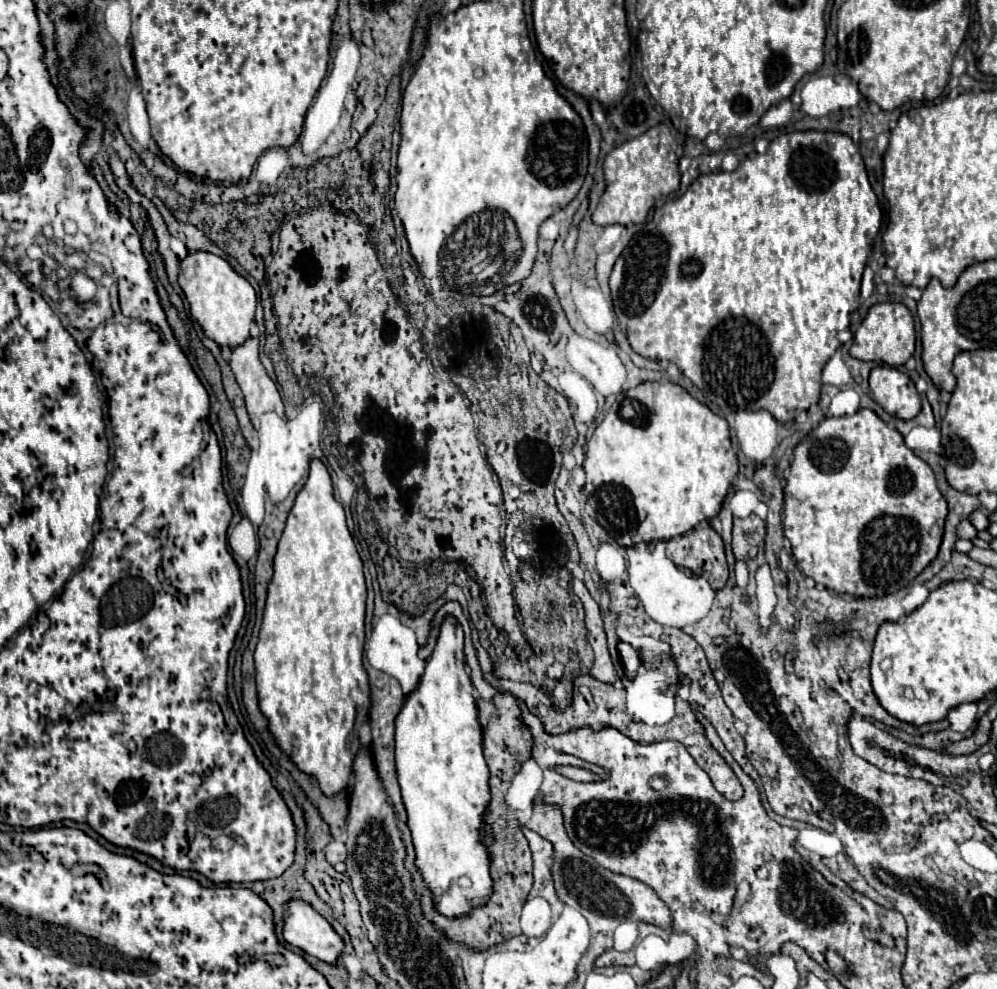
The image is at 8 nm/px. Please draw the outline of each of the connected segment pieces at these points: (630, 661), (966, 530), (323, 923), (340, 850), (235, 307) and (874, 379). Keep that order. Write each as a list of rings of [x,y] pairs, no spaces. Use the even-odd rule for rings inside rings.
[[[620,643],[620,645],[618,645],[618,651],[620,651],[622,663],[624,663],[624,673],[626,673],[626,677],[628,677],[628,679],[634,679],[634,677],[636,677],[636,669],[640,667],[638,651],[632,649],[628,643]]]
[[[963,520],[957,526],[957,536],[962,539],[972,540],[974,537],[977,537],[978,531],[970,523],[969,520]]]
[[[300,899],[290,900],[285,908],[289,913],[282,927],[284,941],[316,959],[334,963],[344,947],[344,941],[332,925]]]
[[[330,841],[326,847],[324,847],[324,855],[326,855],[326,861],[328,863],[340,863],[346,859],[346,847],[342,841]]]
[[[198,251],[188,253],[188,257],[180,261],[178,283],[190,305],[190,317],[200,325],[204,337],[212,339],[218,347],[236,349],[236,345],[244,345],[250,337],[256,309],[256,293],[244,277],[240,277],[222,257]]]
[[[874,367],[870,371],[870,397],[898,419],[914,419],[920,413],[920,395],[912,379],[894,367]]]

